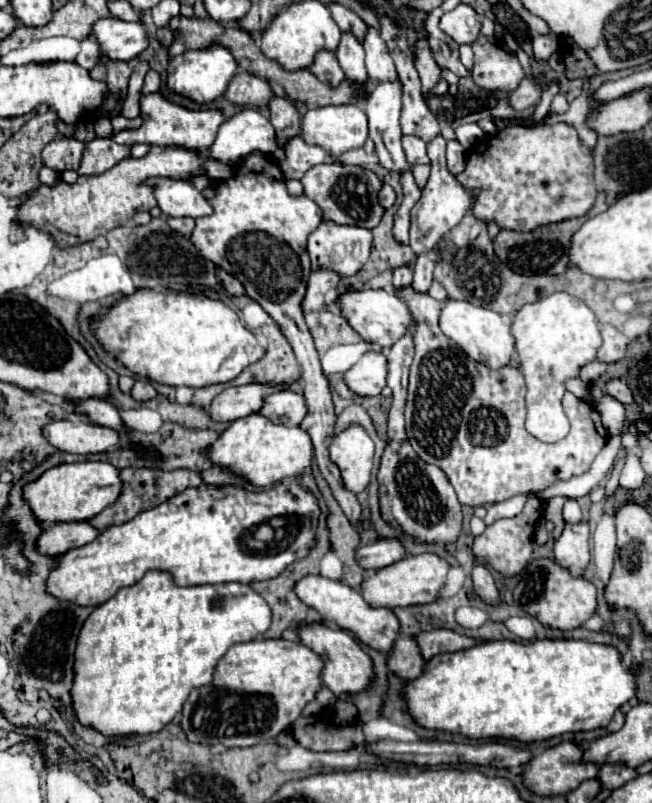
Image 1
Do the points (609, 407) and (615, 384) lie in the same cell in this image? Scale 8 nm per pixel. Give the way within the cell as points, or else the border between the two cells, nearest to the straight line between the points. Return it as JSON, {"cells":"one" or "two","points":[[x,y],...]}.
{"cells":"two","points":[[605,394],[614,397],[614,399],[617,399],[626,407]]}

